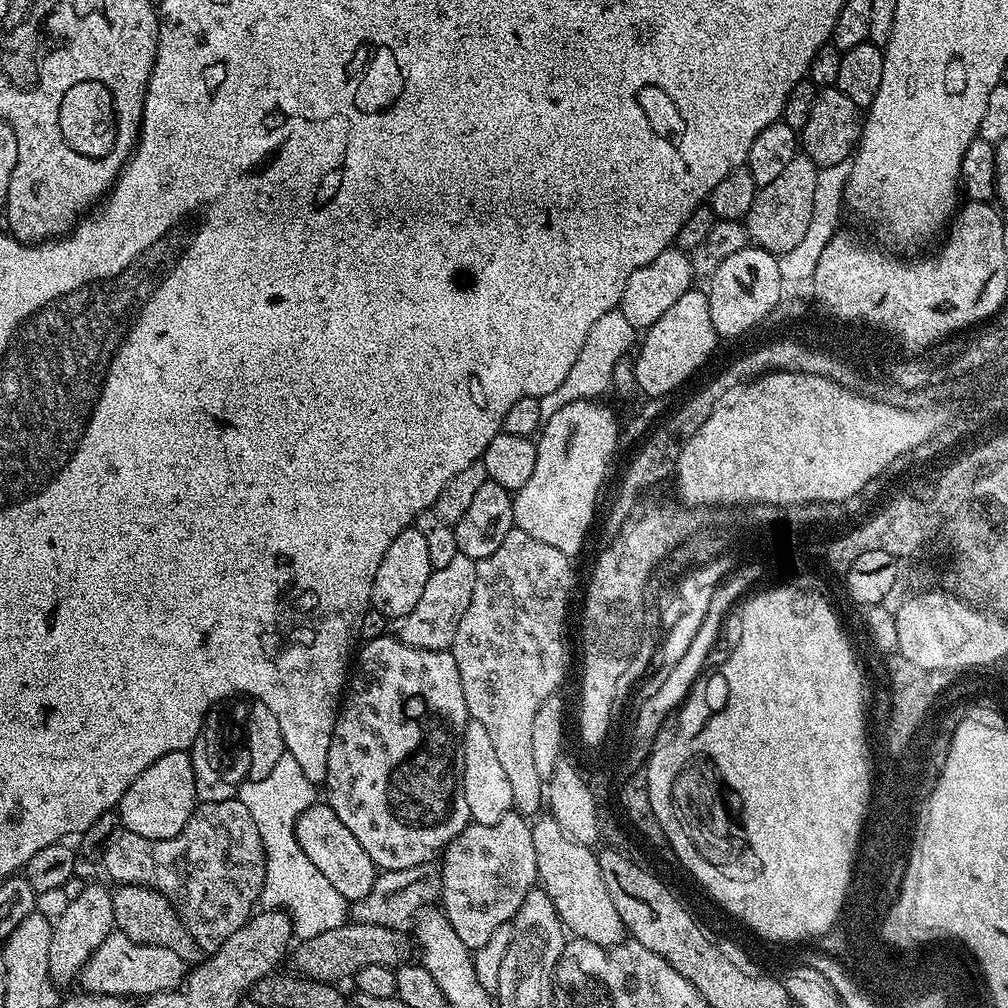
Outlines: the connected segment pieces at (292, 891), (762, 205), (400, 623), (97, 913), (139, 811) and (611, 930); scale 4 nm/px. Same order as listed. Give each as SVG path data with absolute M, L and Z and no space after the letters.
M285 754L266 778L245 779L243 783L238 788L238 799L250 810L250 818L254 818L254 826L258 826L264 847L264 889L260 891L259 903L268 910L287 912L300 940L309 940L342 926L350 916L349 901L344 900L342 894L330 886L322 870L306 858L296 837L298 818L310 805L317 803L317 785L302 774L302 766L294 762L291 754Z
M797 154L774 178L774 182L763 185L754 198L746 217L748 239L755 247L780 257L791 250L805 237L813 213L814 182L818 169L814 161L803 154Z
M455 556L450 566L433 568L430 582L426 582L426 587L422 589L422 598L418 598L418 606L414 606L414 610L410 610L410 614L406 614L401 620L395 621L394 632L398 639L415 648L451 649L454 634L458 634L458 622L462 622L466 606L470 606L475 577L476 561L468 556Z
M88 882L81 895L74 901L63 905L60 917L55 917L50 938L50 974L49 981L53 985L68 984L79 977L80 971L86 966L92 952L116 928L114 902L112 892L100 884Z
M188 752L162 754L162 758L146 766L146 770L130 782L130 790L122 794L118 805L119 823L134 834L142 834L142 838L174 838L174 834L181 832L192 817L197 803L191 755Z
M553 818L544 819L537 819L532 824L534 858L538 862L536 875L544 893L554 902L565 929L575 939L594 942L603 948L625 943L626 929L610 899L610 890L606 890L599 855L586 844L572 840Z

